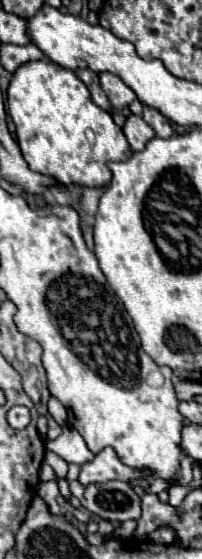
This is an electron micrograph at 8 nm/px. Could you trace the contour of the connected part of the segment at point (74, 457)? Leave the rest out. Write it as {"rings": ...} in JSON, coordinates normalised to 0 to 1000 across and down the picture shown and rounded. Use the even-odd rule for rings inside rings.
{"rings":[[[312,764],[312,775],[272,789],[223,789],[223,800],[292,818],[312,818],[332,828],[381,828],[411,832],[450,825],[470,814],[431,803],[421,785],[361,767],[361,764]]]}

